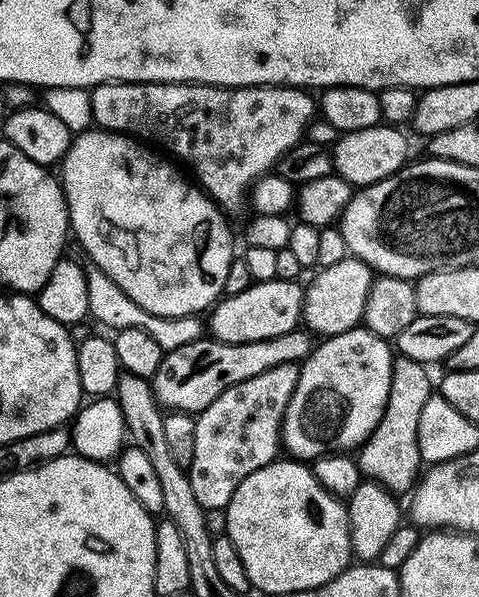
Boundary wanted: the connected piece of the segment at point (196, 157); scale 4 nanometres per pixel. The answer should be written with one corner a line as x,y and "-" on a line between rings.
110,83
100,85
91,90
92,106
94,107
94,125
97,130
104,130
108,133
125,134
136,141
147,143
157,150
165,149
173,153
180,161
185,161
192,168
191,176
195,178
201,189
224,210
225,214
240,213
246,209
246,202
249,200
253,185
262,180
277,168
279,162
292,149
301,145
301,142
308,136
308,128
318,117
318,101
311,92
299,87
257,87
255,89
224,89
221,85
143,85
142,83

